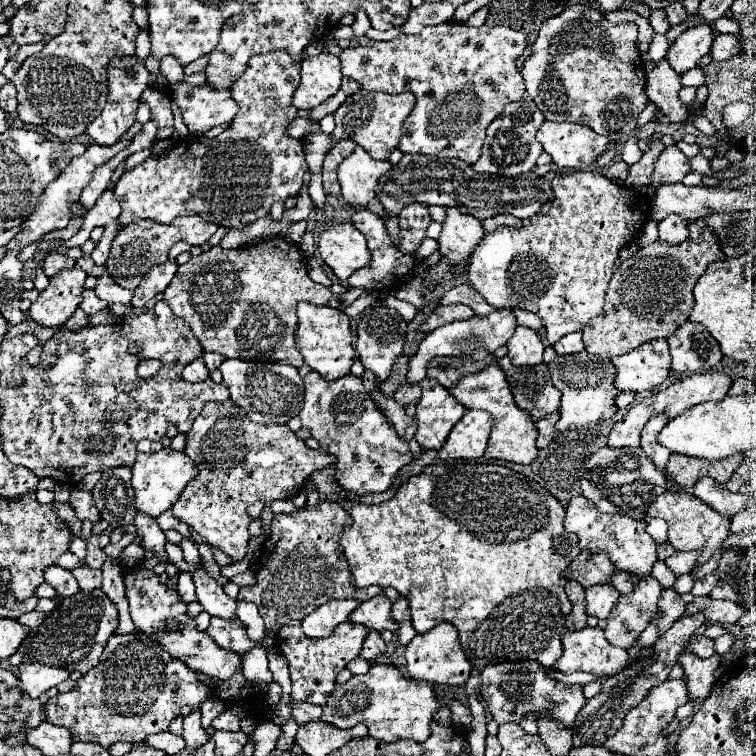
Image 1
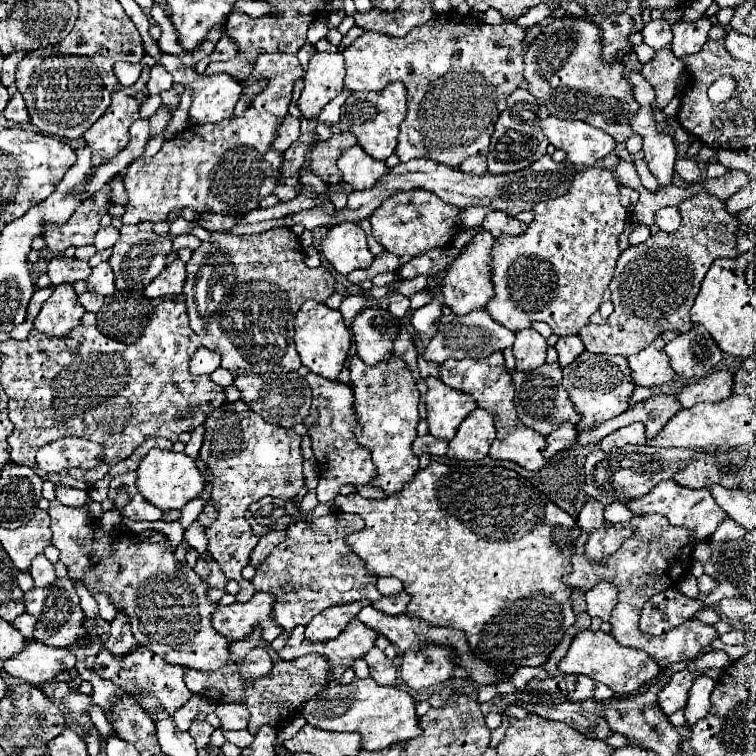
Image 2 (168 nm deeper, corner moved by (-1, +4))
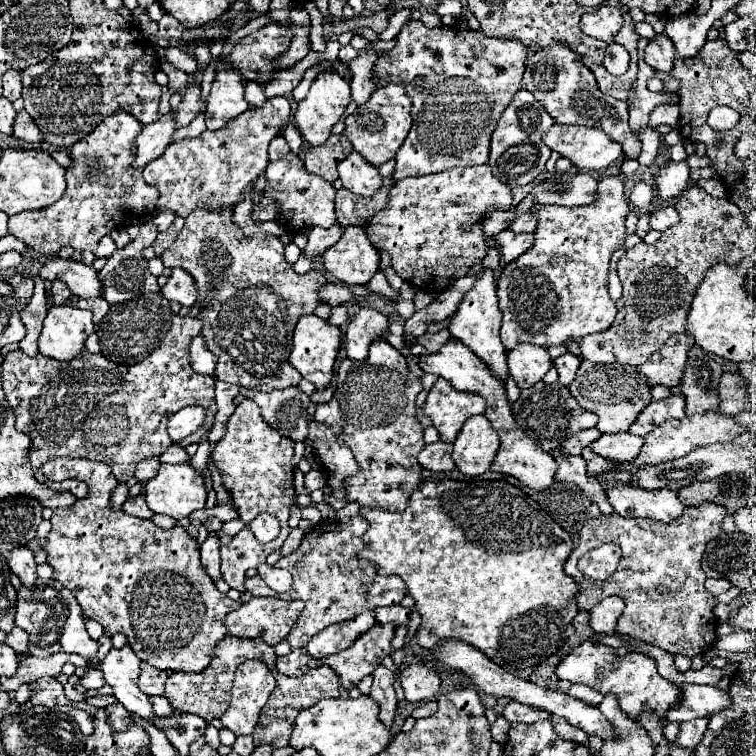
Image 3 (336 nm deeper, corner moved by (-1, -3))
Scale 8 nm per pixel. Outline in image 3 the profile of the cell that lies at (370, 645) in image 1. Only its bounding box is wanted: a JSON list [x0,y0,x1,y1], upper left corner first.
[369,666,397,728]

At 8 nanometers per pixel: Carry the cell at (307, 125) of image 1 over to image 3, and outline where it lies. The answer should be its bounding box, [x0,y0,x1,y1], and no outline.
[269,134,289,160]

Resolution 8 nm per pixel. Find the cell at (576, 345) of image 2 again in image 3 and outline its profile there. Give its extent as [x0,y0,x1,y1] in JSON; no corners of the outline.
[553,352,581,386]

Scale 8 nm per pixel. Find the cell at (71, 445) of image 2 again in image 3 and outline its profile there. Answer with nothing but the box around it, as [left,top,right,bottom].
[41,458,241,670]

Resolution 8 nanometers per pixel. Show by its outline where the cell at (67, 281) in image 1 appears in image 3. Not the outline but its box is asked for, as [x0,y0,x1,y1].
[39,306,95,360]

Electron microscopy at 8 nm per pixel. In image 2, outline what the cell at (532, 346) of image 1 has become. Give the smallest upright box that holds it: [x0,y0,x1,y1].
[513,329,547,371]

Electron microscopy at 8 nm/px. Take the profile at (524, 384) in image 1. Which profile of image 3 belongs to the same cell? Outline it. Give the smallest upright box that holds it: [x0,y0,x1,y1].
[513,382,599,452]

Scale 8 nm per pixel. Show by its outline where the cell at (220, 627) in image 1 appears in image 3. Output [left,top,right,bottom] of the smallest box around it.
[225,598,301,646]

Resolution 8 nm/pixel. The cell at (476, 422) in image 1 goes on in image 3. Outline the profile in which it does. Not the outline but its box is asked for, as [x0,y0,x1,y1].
[453,416,499,476]

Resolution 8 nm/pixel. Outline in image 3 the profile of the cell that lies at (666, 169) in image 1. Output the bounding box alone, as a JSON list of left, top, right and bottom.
[579,184,755,364]

